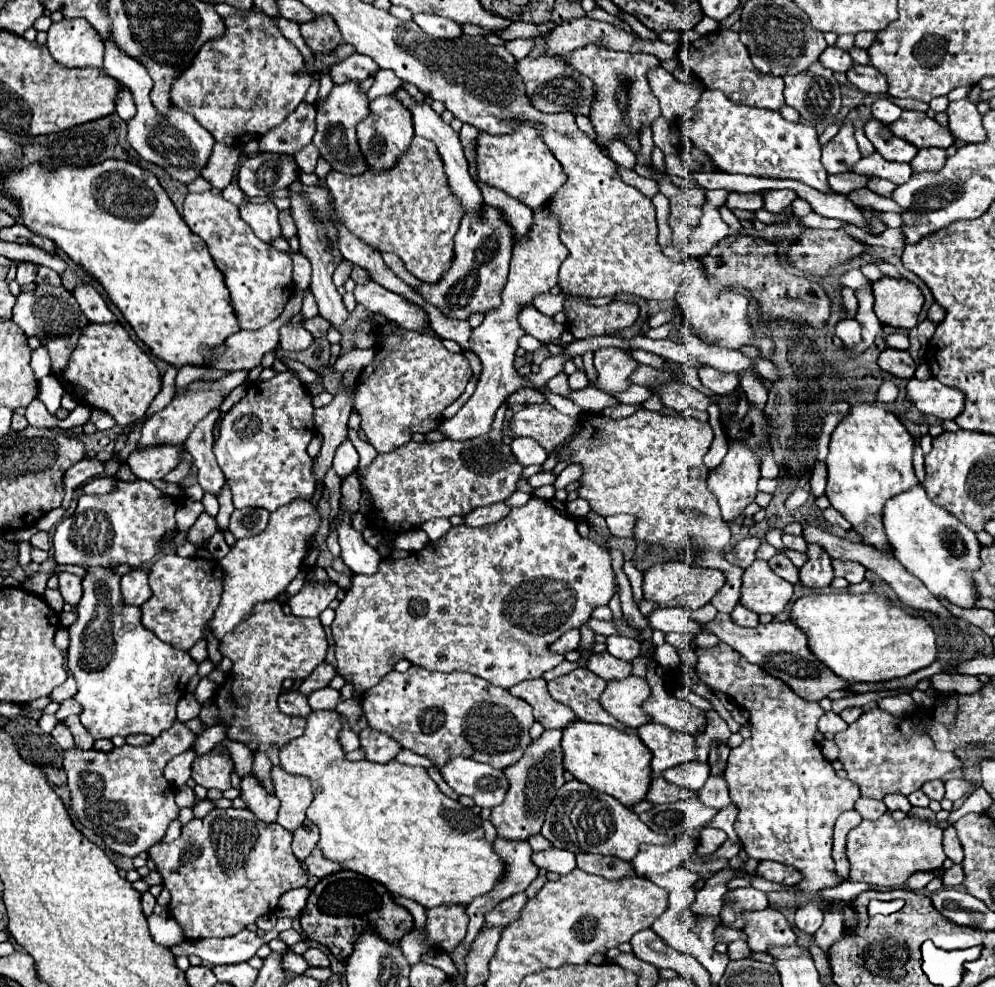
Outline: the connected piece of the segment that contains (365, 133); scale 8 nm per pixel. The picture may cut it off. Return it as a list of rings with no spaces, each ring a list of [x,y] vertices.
[[[379,96],[369,102],[369,116],[357,126],[359,146],[371,170],[387,170],[395,164],[399,152],[407,150],[407,144],[413,138],[413,120],[411,112],[395,96]]]

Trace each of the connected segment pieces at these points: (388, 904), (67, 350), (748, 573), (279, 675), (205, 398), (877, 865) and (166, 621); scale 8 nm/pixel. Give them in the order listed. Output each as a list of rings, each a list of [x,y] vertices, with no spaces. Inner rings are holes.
[[[341,870],[319,880],[319,884],[311,890],[307,898],[299,920],[305,936],[327,946],[331,954],[339,960],[345,960],[351,954],[351,944],[355,942],[355,936],[361,932],[361,928],[367,928],[369,924],[373,924],[375,930],[385,936],[385,940],[395,942],[399,942],[403,932],[413,926],[411,914],[405,908],[397,906],[391,894],[379,882],[367,880],[365,876],[359,876],[349,870]]]
[[[39,284],[33,292],[21,292],[13,306],[13,322],[23,328],[23,332],[31,338],[39,338],[41,344],[47,346],[51,356],[51,372],[59,378],[59,372],[67,366],[71,352],[79,340],[79,332],[89,324],[89,320],[79,312],[75,298],[63,286]]]
[[[755,560],[743,574],[741,606],[757,614],[779,614],[791,602],[793,584],[779,578],[763,560]]]
[[[271,600],[271,602],[261,602],[255,604],[253,612],[241,620],[241,624],[237,624],[233,628],[231,634],[225,634],[221,638],[223,642],[219,642],[219,652],[223,656],[227,656],[233,666],[231,666],[231,676],[227,676],[227,680],[221,684],[223,688],[217,690],[217,694],[213,696],[213,704],[219,708],[219,724],[225,726],[225,740],[219,744],[227,750],[227,742],[241,742],[241,744],[255,744],[255,754],[261,756],[261,786],[265,788],[267,794],[275,794],[273,782],[271,782],[271,760],[267,756],[267,750],[271,744],[275,744],[277,748],[285,746],[289,740],[301,736],[305,732],[305,724],[307,720],[301,716],[287,716],[279,710],[277,706],[277,698],[281,694],[281,684],[285,678],[307,678],[313,668],[317,668],[327,654],[327,638],[325,638],[325,630],[319,622],[319,618],[311,620],[311,618],[297,618],[297,616],[289,616],[281,610],[281,604]]]
[[[211,388],[195,390],[195,392],[185,390],[183,394],[175,396],[167,408],[163,408],[161,412],[155,412],[147,418],[147,422],[143,424],[143,432],[141,432],[141,440],[139,440],[137,448],[147,448],[147,446],[155,446],[155,444],[183,444],[187,440],[187,436],[193,432],[195,424],[199,420],[203,420],[203,416],[207,416],[211,410],[217,410],[223,400],[225,400],[225,394],[219,390],[211,390]]]
[[[883,814],[877,820],[863,820],[857,828],[853,828],[847,834],[847,858],[851,864],[851,882],[867,882],[871,886],[885,886],[885,888],[897,888],[907,882],[907,878],[915,872],[935,872],[941,870],[945,862],[945,852],[941,846],[943,830],[921,818],[905,816],[903,820],[893,820],[891,814]]]
[[[163,554],[149,570],[149,584],[153,596],[141,606],[143,626],[167,644],[185,652],[191,650],[205,636],[205,628],[223,594],[223,570],[219,562],[199,556],[181,558],[177,554]]]

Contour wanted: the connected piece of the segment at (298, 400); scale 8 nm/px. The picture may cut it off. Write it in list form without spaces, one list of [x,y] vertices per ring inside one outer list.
[[[281,372],[267,382],[255,382],[247,388],[247,394],[241,402],[237,402],[221,420],[219,436],[213,444],[213,452],[217,456],[217,464],[229,484],[233,506],[235,508],[267,508],[269,512],[279,506],[289,504],[295,498],[309,498],[315,494],[315,478],[313,478],[313,460],[307,454],[307,444],[315,436],[313,424],[313,406],[311,394],[307,394],[305,386],[291,372]]]

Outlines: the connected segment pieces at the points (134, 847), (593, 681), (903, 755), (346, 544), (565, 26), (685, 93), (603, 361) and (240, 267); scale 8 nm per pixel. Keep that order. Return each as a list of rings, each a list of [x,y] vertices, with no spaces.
[[[175,720],[167,732],[141,748],[125,744],[107,754],[93,748],[81,750],[77,746],[65,750],[63,768],[69,778],[67,786],[71,790],[71,810],[79,822],[93,830],[113,852],[131,858],[147,852],[147,848],[163,840],[171,820],[179,816],[175,790],[163,778],[163,768],[173,756],[187,752],[195,738],[197,734],[193,734],[183,722]]]
[[[577,668],[565,676],[559,676],[551,682],[547,682],[551,696],[557,702],[569,706],[581,720],[595,722],[595,724],[607,724],[607,726],[613,726],[627,734],[635,734],[635,728],[627,728],[599,704],[599,696],[603,694],[605,686],[607,686],[607,682],[599,676],[595,676],[587,668]]]
[[[873,708],[851,724],[845,732],[835,734],[839,746],[839,760],[847,778],[861,788],[863,798],[877,798],[891,792],[909,796],[929,780],[943,778],[947,772],[961,766],[953,752],[939,752],[927,732],[917,730],[911,718],[897,718],[881,708]]]
[[[343,514],[339,522],[339,542],[341,542],[341,560],[353,574],[375,574],[381,562],[381,556],[371,548],[359,532],[351,528],[351,514]]]
[[[589,16],[571,20],[571,22],[561,22],[553,30],[549,30],[547,34],[543,34],[543,38],[547,42],[545,54],[551,54],[551,56],[563,56],[563,54],[569,54],[569,52],[573,52],[577,48],[583,48],[587,44],[601,44],[601,46],[605,46],[609,50],[619,50],[619,52],[645,52],[645,54],[653,54],[661,62],[669,60],[669,58],[677,58],[677,54],[679,54],[679,44],[665,44],[659,38],[657,40],[645,40],[639,34],[625,32],[625,30],[621,30],[615,24],[599,22],[599,20],[593,20]]]
[[[661,64],[647,72],[647,80],[649,80],[651,92],[657,96],[661,104],[663,118],[667,118],[669,122],[687,114],[701,96],[699,90],[691,90],[683,82],[677,82],[673,74],[667,72]]]
[[[601,348],[595,352],[595,368],[597,368],[597,388],[609,394],[621,392],[629,386],[629,376],[639,364],[619,348]]]
[[[187,194],[183,204],[183,220],[193,234],[205,240],[209,254],[215,266],[221,270],[231,292],[231,302],[239,316],[241,328],[259,330],[273,322],[283,312],[289,296],[293,294],[291,256],[275,250],[269,244],[263,244],[263,240],[259,240],[251,228],[247,228],[247,222],[239,218],[239,208],[227,202],[221,194]]]

